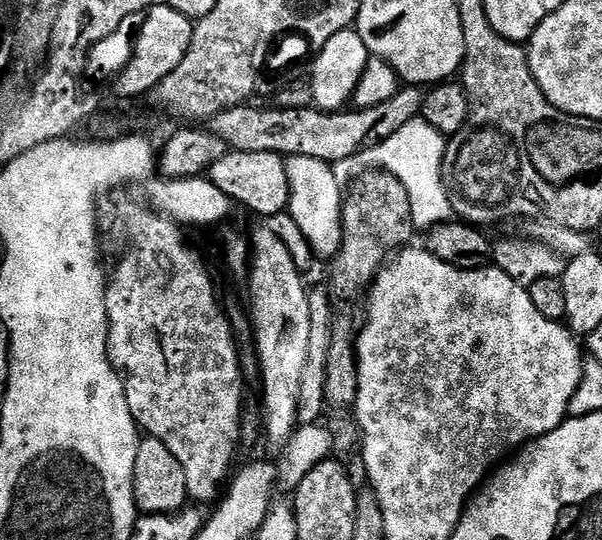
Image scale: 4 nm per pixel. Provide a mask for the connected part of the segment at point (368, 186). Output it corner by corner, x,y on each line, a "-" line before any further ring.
365,169
360,174
347,187
347,194
343,199
341,248
332,256
333,268
329,271
333,278
332,294
345,303
359,298
360,295
362,298
373,286
378,271
385,266
390,256
408,248
415,234
411,197
407,197
403,181
380,169

